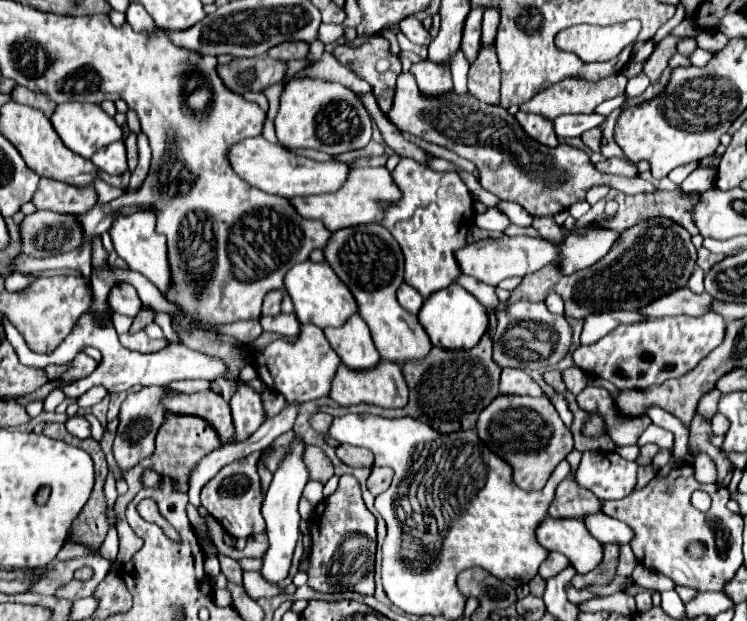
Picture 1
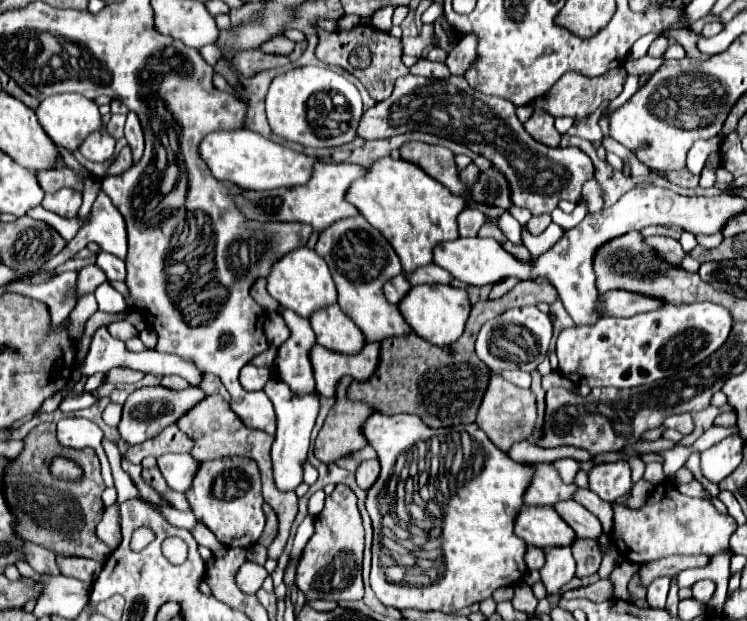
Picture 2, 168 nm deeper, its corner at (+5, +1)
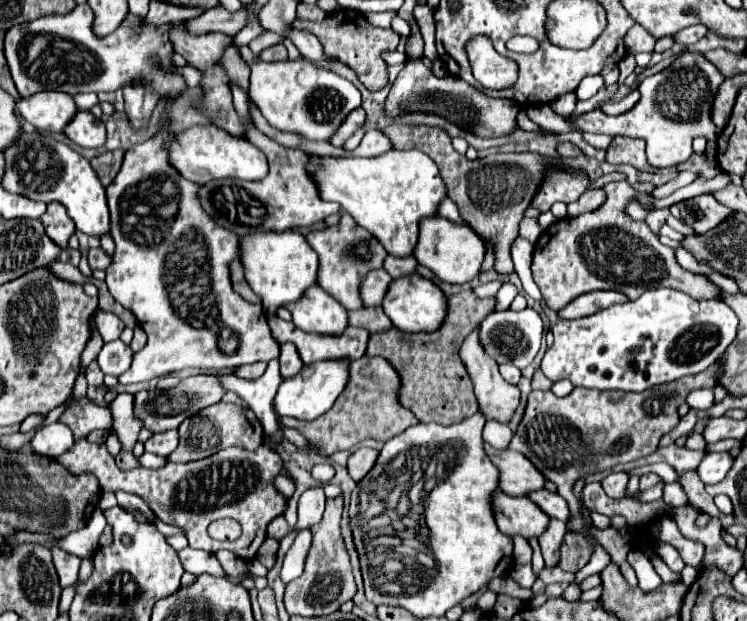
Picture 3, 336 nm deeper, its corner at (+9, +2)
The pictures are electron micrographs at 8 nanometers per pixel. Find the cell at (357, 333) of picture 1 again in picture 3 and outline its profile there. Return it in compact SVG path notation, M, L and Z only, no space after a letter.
M312 286L298 302L284 305L292 310L292 322L312 334L336 336L348 328L348 312L320 286Z

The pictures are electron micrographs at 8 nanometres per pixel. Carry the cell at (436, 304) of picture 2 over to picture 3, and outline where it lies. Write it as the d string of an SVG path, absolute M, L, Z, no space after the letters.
M412 274L406 278L398 278L390 284L382 308L386 316L392 320L392 324L404 332L432 332L440 328L440 322L444 322L446 302L446 294L432 280L426 280L420 274Z

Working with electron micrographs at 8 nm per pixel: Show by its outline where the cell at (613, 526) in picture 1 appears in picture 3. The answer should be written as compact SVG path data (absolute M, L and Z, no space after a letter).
M536 490L532 494L528 494L550 518L556 518L556 520L562 520L562 522L570 522L570 510L568 510L568 504L564 502L564 498L560 498L558 494L552 494L548 490Z

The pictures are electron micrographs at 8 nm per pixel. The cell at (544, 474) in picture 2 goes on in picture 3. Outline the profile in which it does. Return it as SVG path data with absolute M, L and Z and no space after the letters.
M484 446L490 460L500 470L500 490L510 496L528 496L534 490L544 488L546 478L540 476L536 466L524 458L524 454L514 450L494 450L492 446Z

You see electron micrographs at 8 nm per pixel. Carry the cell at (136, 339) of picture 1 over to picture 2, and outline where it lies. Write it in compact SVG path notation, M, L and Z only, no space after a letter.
M128 321L110 323L108 331L110 331L110 335L112 335L112 337L116 337L116 339L122 339L122 341L128 341L128 339L132 339L132 337L136 335L136 329L134 329L134 327L132 327Z

